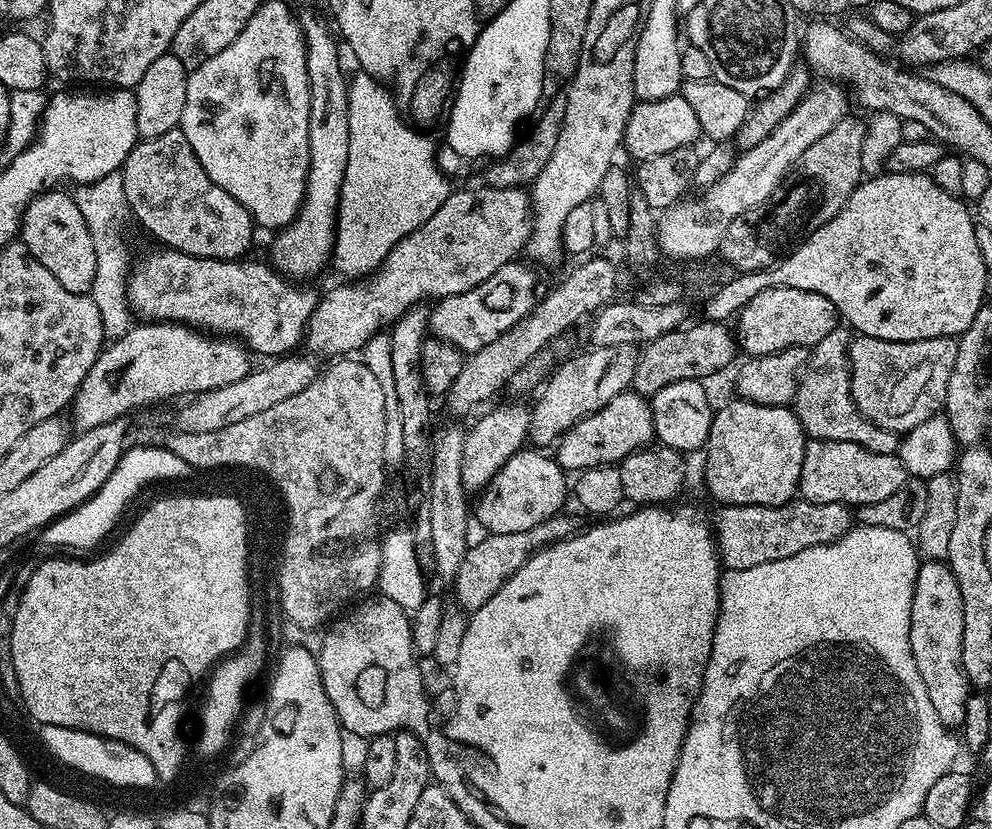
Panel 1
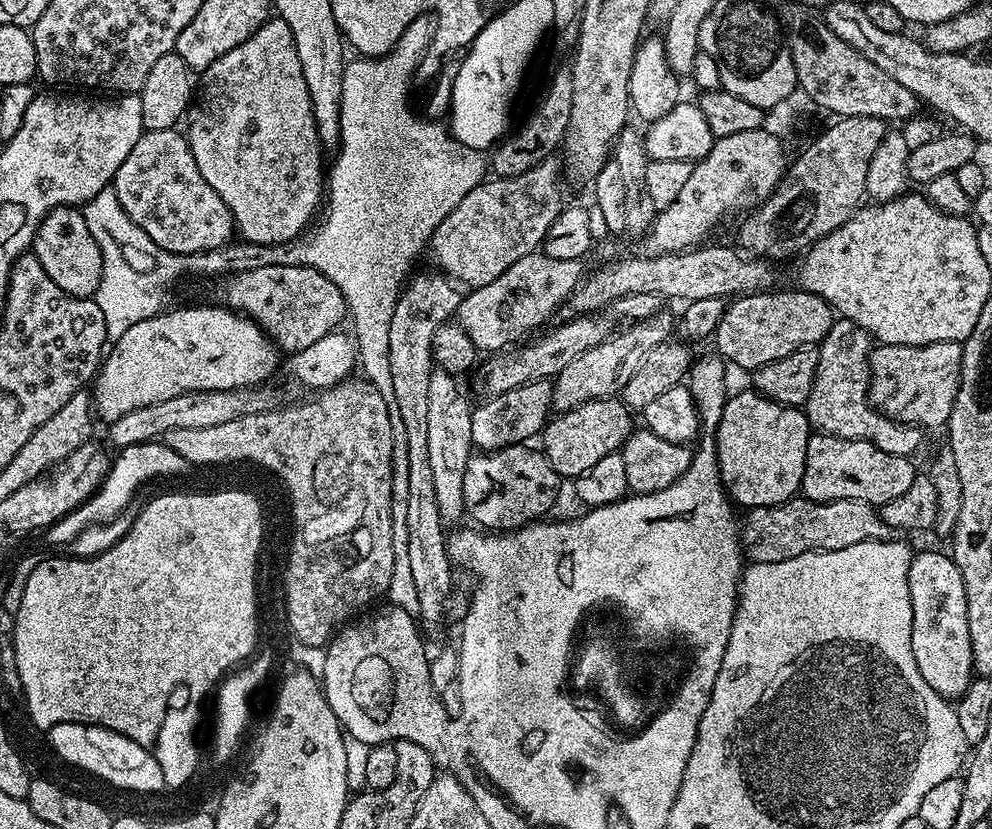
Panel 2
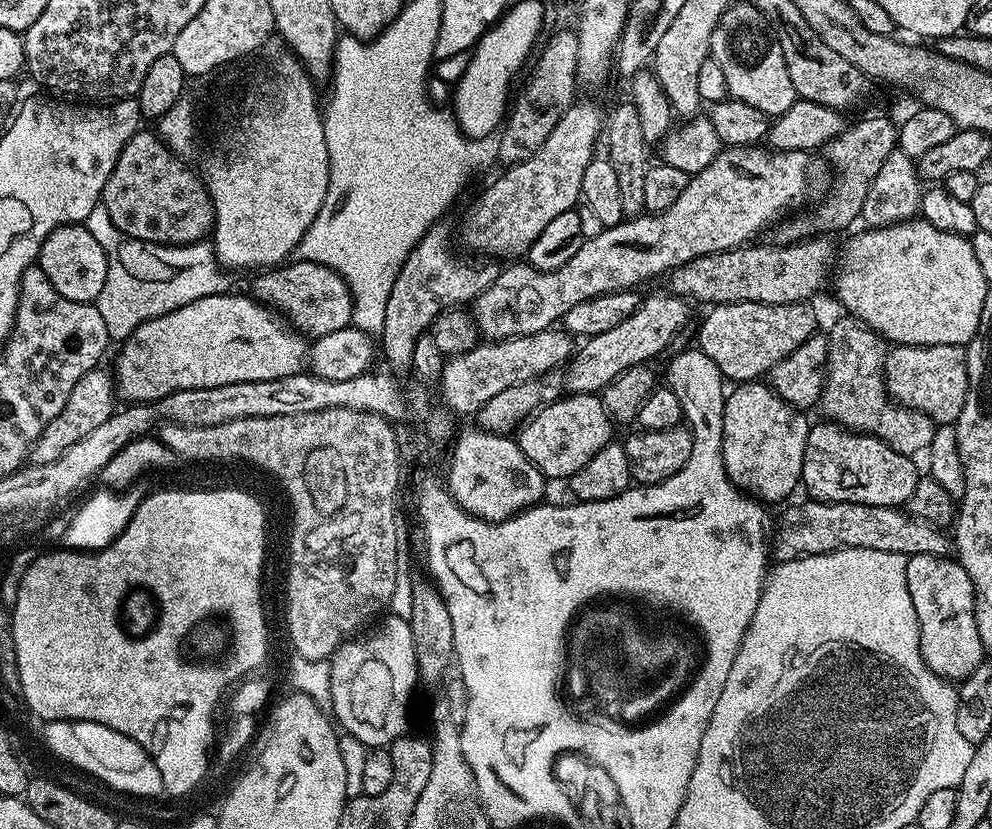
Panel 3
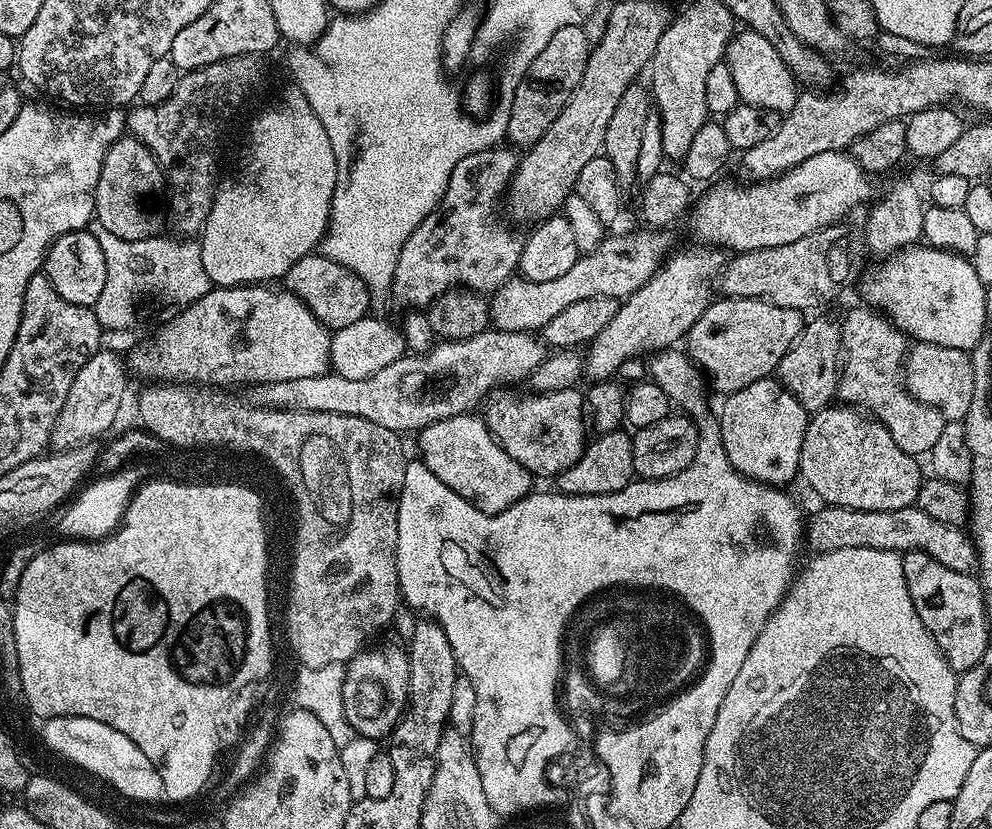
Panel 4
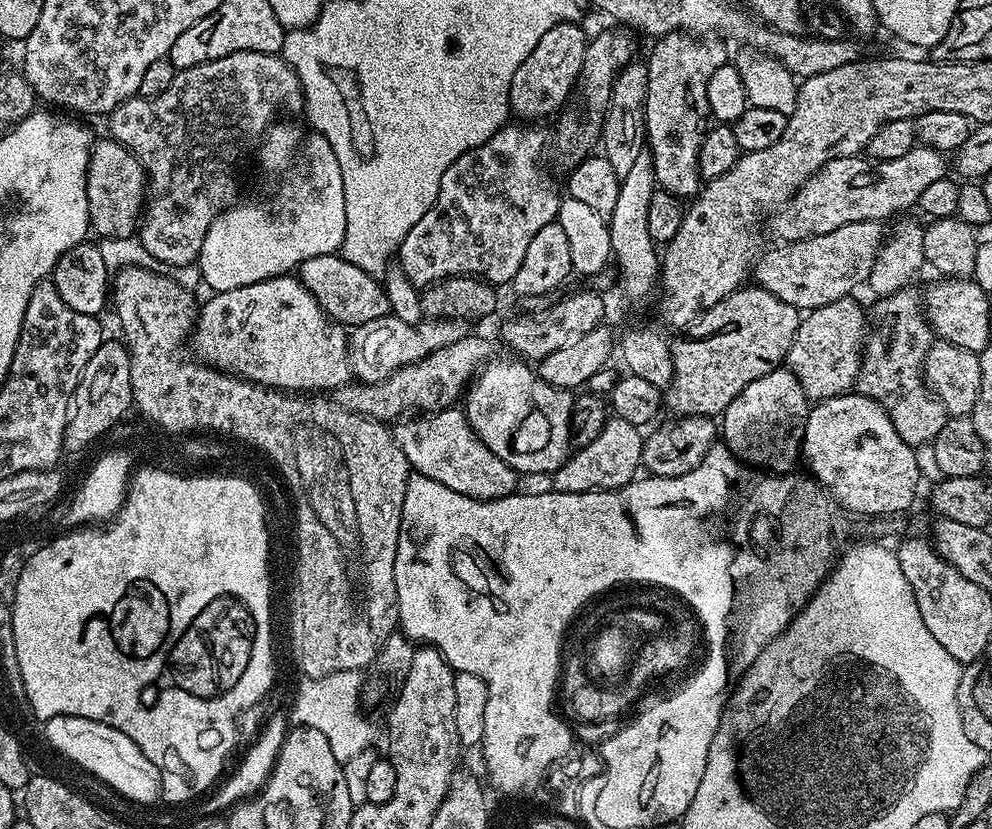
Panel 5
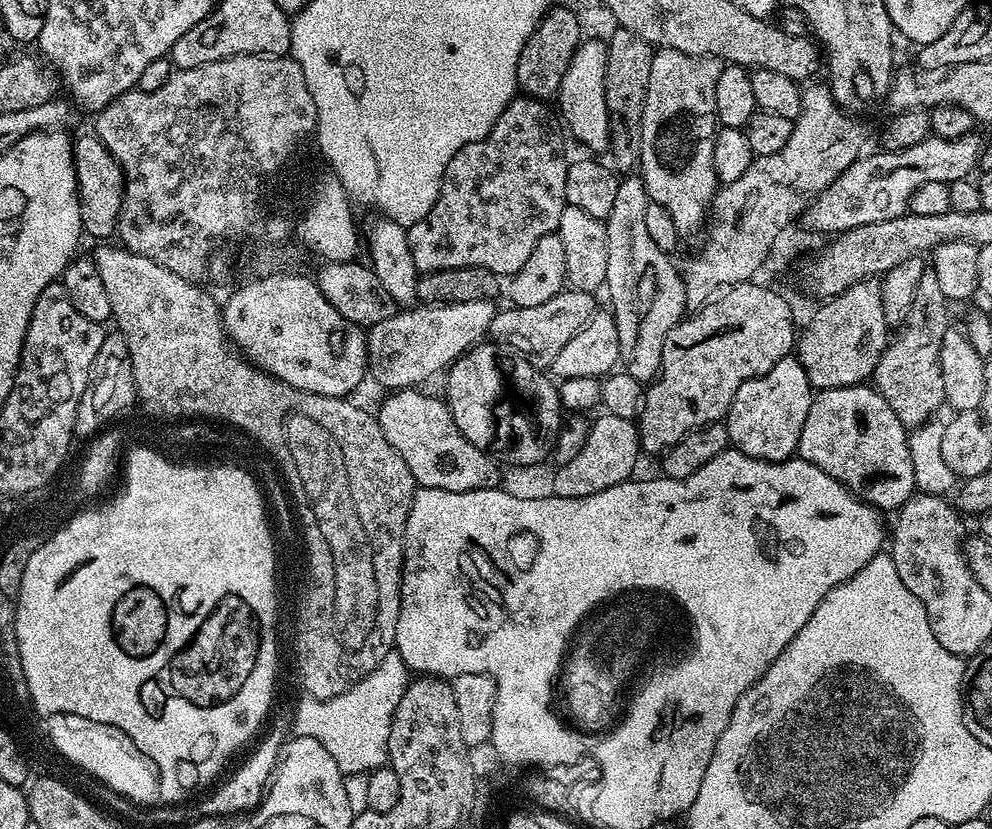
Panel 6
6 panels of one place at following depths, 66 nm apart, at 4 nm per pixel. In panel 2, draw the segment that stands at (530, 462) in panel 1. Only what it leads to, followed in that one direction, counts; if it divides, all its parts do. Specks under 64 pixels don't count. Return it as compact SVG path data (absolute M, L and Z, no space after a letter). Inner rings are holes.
M511 444L508 448L500 448L497 452L487 454L476 454L468 461L465 470L465 478L462 481L462 494L464 495L464 510L467 519L473 525L479 526L484 530L491 530L493 533L511 532L524 525L530 524L541 519L540 516L556 500L556 491L562 484L562 478L550 466L550 462L544 457L543 451L536 452L532 446L524 444Z

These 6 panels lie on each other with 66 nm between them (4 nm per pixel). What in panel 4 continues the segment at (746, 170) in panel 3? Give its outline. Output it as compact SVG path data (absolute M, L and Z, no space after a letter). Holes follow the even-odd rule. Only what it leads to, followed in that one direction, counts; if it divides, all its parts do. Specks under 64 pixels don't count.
M819 152L814 154L814 158L806 158L806 162L802 162L798 166L794 166L789 172L784 172L767 182L749 183L749 188L724 188L721 192L712 192L700 204L700 209L696 212L696 232L700 236L705 236L705 241L715 242L721 249L729 250L739 254L741 252L753 252L754 250L762 250L770 246L786 246L786 242L798 242L798 238L806 238L806 234L814 234L818 230L822 230L831 224L841 223L855 208L860 208L872 196L872 180L873 177L865 172L864 167L860 165L860 161L855 155L843 152ZM643 231L628 232L625 236L609 235L594 251L579 256L566 274L551 282L530 282L523 278L507 280L499 290L491 293L488 306L491 327L501 332L535 333L544 329L550 318L566 310L566 306L582 302L582 298L612 296L617 302L623 301L660 269L670 252L667 231Z

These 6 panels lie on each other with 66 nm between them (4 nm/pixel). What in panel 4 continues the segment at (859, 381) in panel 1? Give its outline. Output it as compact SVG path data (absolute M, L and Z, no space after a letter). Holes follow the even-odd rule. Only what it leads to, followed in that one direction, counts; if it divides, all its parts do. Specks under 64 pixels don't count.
M917 343L904 361L904 382L908 392L923 404L934 406L945 421L960 422L970 410L974 398L974 366L971 355L950 346Z

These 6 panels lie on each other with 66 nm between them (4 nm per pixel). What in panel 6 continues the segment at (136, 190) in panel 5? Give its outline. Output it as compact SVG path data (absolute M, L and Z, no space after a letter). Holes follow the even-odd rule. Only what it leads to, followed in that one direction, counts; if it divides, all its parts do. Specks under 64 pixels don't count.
M76 136L72 145L76 168L76 195L80 198L80 226L92 236L108 236L117 231L120 203L124 197L124 171L120 168L107 146L96 137Z

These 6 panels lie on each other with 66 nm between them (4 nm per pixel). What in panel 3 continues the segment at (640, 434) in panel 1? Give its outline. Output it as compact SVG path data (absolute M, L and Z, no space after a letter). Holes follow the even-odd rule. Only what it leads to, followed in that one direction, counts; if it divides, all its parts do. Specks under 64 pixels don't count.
M586 392L565 394L553 404L546 404L543 408L536 409L520 425L518 443L522 454L526 454L526 458L530 458L530 462L534 462L534 466L538 466L538 470L545 478L549 481L560 480L563 476L564 479L571 478L575 472L582 470L582 466L586 466L586 462L590 462L590 458L594 458L594 454L598 454L598 450L602 450L602 446L613 443L612 428L614 429L614 421L604 409L599 395Z

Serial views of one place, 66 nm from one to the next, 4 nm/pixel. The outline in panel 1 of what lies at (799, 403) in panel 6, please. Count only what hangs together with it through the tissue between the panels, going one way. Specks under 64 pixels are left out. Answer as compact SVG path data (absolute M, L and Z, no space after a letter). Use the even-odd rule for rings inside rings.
M735 398L729 404L715 409L708 443L703 449L704 484L721 505L745 504L746 506L782 506L797 495L802 474L802 458L806 437L791 407L755 404L743 398Z

